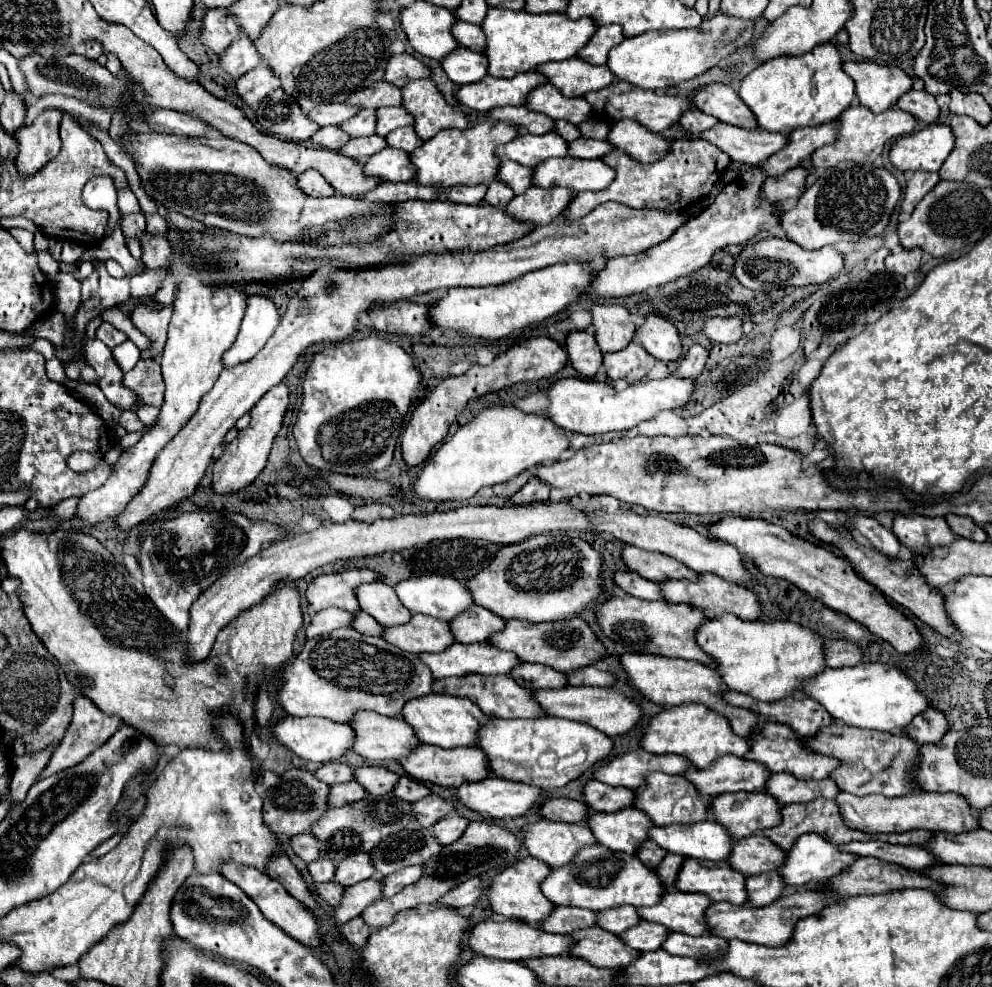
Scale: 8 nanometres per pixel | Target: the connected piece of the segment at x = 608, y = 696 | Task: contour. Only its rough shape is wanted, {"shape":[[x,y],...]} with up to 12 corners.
{"shape":[[612,687],[538,689],[548,717],[580,721],[608,737],[640,721]]}

